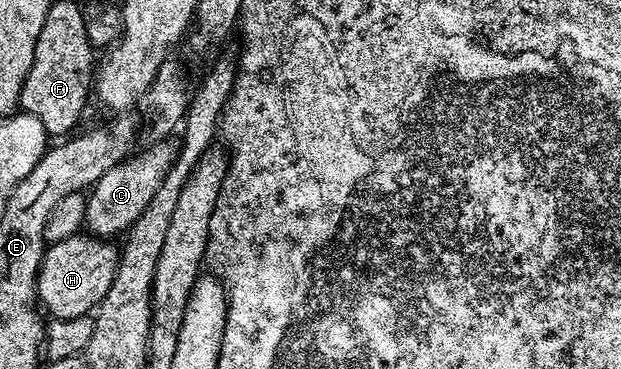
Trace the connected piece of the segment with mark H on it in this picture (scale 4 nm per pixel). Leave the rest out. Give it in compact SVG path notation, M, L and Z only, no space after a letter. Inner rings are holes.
M81 233L53 243L45 250L40 276L36 279L36 293L39 306L45 312L48 310L52 319L82 317L100 306L120 264L121 248L112 243L115 242L104 237Z

